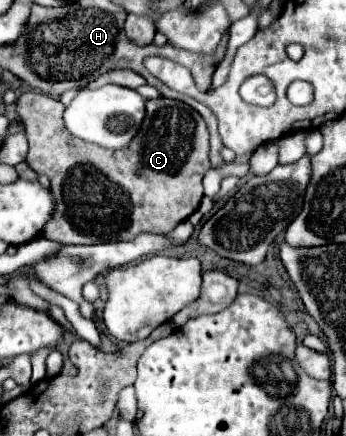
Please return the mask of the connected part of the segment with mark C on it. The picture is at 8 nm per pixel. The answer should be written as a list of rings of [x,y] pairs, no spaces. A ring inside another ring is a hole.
[[[26,91],[16,103],[20,121],[26,127],[30,151],[26,163],[36,173],[50,177],[50,191],[56,199],[52,219],[44,227],[44,237],[62,245],[96,245],[110,241],[132,241],[140,233],[168,233],[188,215],[192,215],[204,195],[202,177],[210,169],[208,161],[208,131],[204,119],[182,101],[158,97],[146,101],[146,119],[130,147],[110,151],[94,143],[76,139],[66,131],[62,121],[64,105],[40,91]]]

